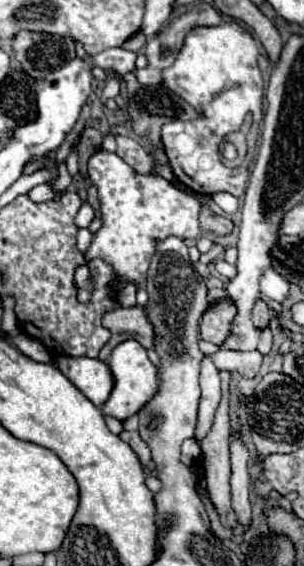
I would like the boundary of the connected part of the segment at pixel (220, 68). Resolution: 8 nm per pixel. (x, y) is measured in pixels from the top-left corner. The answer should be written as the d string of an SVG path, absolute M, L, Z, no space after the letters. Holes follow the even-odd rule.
M229 21L229 23L221 23L217 27L193 29L185 37L185 45L183 45L179 57L175 59L175 63L163 71L163 85L167 85L173 93L183 97L189 105L193 105L201 113L201 117L193 119L193 121L171 121L161 131L161 141L163 141L165 153L167 153L167 159L169 159L169 165L175 173L175 177L199 195L213 195L213 193L225 191L235 197L241 197L247 189L249 163L253 161L253 153L255 153L255 145L257 145L257 131L259 131L259 123L263 119L263 77L257 67L257 57L259 57L259 49L257 49L253 37L239 23ZM249 113L253 117L253 123L247 133L247 145L249 145L247 159L243 161L241 167L235 167L235 169L223 167L223 163L219 161L217 145L223 139L223 135L227 135L231 131L239 131Z

